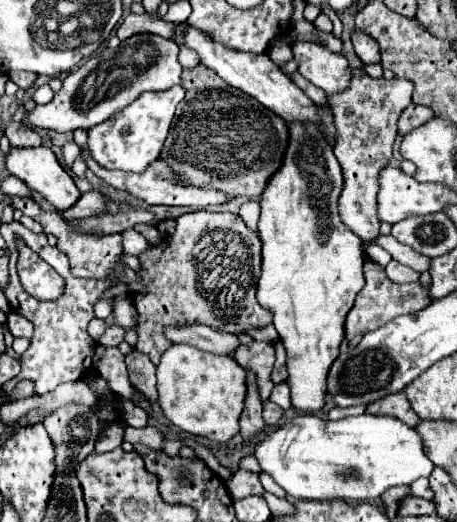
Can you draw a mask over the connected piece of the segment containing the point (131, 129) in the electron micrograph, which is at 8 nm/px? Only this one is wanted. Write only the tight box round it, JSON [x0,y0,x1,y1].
[87,84,185,172]

